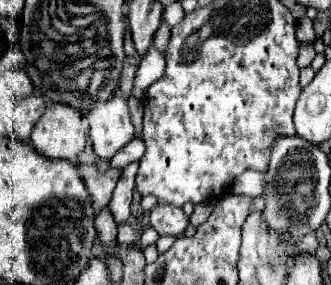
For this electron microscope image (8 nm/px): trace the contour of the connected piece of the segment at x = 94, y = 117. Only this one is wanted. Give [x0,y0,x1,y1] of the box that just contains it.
[82,94,134,160]

